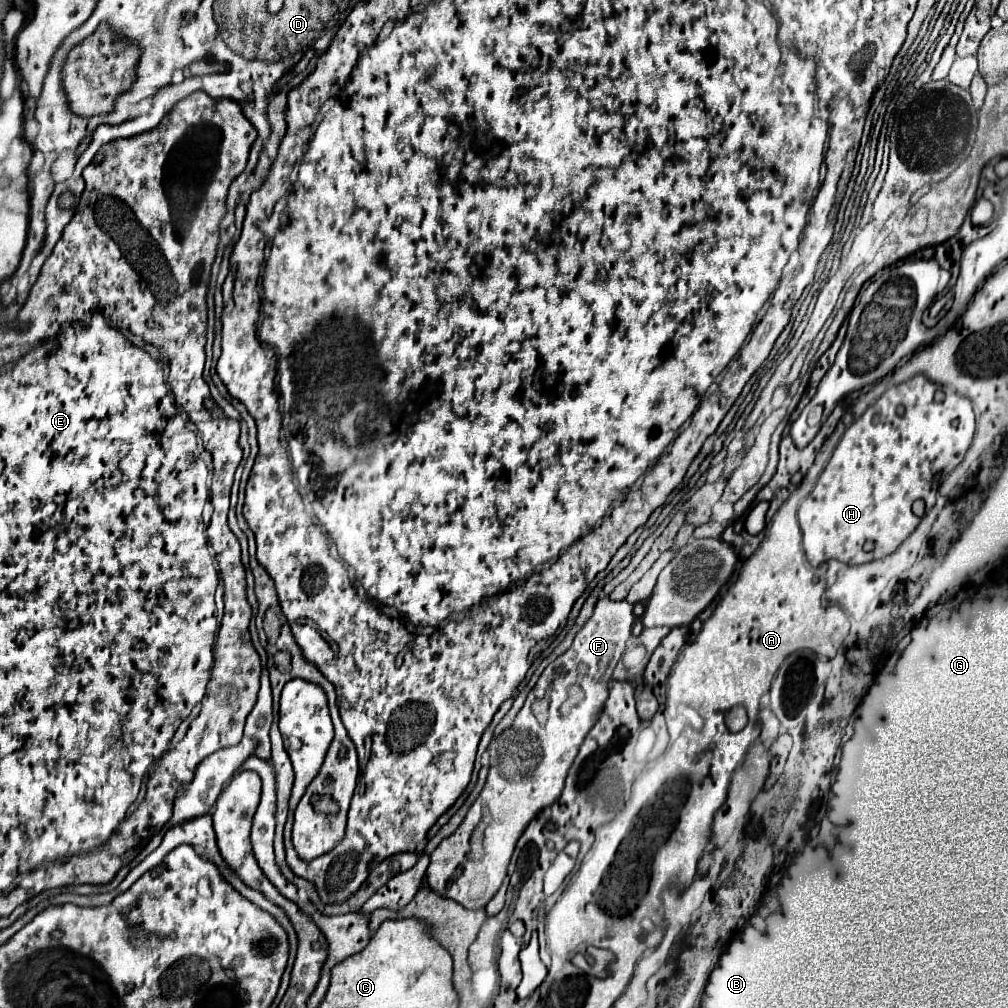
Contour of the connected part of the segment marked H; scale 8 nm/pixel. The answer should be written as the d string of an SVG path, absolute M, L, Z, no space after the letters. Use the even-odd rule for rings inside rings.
M914 376L914 378L910 378L908 382L902 382L902 384L898 384L898 386L890 386L890 388L878 398L878 402L872 404L872 406L870 406L858 420L854 420L854 424L844 432L844 436L842 436L838 448L834 450L834 454L832 454L832 458L830 458L830 462L828 462L828 466L826 466L826 470L820 474L818 484L814 486L812 494L802 502L802 506L800 506L800 510L798 510L798 520L800 520L802 534L804 534L804 550L806 550L808 562L810 562L814 568L820 566L822 562L828 562L828 560L838 560L838 562L844 562L844 564L864 564L864 562L870 562L870 560L884 558L884 556L892 554L892 552L914 532L914 528L916 528L918 522L920 522L920 518L912 514L912 502L914 502L914 500L924 500L924 502L926 502L926 508L932 508L932 506L934 506L934 502L936 502L936 490L934 490L932 482L934 482L936 474L942 472L942 476L944 476L944 474L948 474L950 470L954 470L954 468L962 462L964 454L968 452L968 448L970 448L970 444L972 444L972 436L974 436L974 410L972 410L972 402L970 402L966 396L956 394L952 388L942 388L942 386L934 384L934 382L930 382L926 376ZM936 390L942 390L942 392L944 392L944 400L942 400L942 402L936 402L936 400L934 400ZM866 540L874 540L874 542L876 542L876 550L874 550L874 552L864 552L864 550L862 550L862 546L864 546Z

